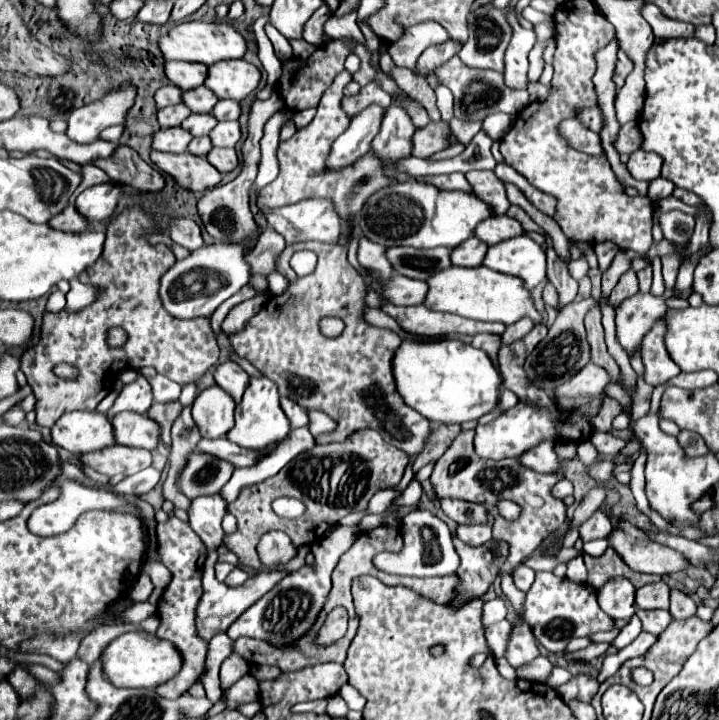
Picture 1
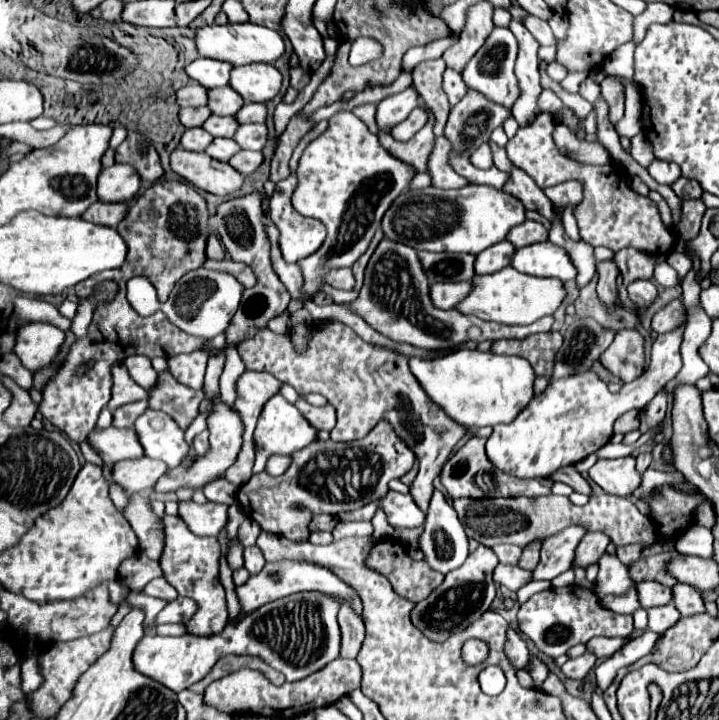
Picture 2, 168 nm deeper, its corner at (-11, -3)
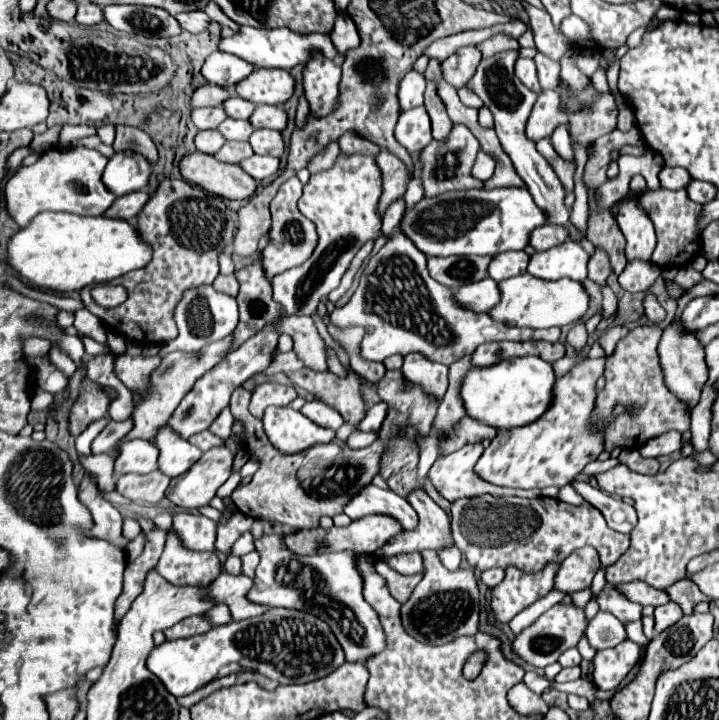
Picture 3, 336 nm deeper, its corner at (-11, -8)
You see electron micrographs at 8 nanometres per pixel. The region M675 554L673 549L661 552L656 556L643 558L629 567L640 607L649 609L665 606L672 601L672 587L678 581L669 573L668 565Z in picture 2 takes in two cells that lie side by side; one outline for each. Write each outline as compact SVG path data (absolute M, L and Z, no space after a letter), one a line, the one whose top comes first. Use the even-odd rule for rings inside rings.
M669 550L668 552L661 552L656 556L649 556L649 558L643 558L629 567L631 579L634 584L644 581L660 582L663 586L672 588L677 584L676 578L668 571L668 565L670 559L675 556L675 550Z
M644 581L634 584L640 602L644 609L665 606L672 601L672 588L663 586L660 582Z

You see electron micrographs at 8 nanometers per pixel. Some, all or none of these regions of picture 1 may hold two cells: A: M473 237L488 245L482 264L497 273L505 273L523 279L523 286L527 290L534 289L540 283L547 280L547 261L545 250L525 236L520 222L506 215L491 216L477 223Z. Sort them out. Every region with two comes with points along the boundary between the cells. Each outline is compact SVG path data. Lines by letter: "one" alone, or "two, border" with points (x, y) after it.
A: two, border (523, 234), (505, 238), (488, 246)

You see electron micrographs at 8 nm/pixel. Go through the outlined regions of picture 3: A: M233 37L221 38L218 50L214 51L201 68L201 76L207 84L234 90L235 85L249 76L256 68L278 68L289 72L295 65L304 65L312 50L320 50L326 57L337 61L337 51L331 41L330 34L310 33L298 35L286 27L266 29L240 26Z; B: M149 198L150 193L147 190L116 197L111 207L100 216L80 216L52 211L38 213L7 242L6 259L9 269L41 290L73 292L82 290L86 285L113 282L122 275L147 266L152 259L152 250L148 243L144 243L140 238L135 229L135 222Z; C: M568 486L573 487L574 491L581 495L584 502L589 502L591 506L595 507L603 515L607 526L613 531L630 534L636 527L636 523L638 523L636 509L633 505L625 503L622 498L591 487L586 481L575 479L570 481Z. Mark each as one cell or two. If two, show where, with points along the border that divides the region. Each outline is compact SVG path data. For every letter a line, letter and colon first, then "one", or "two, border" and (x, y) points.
A: two, border (218, 50), (235, 54), (256, 67)
B: two, border (103, 215), (111, 218), (120, 218), (134, 224)
C: one

